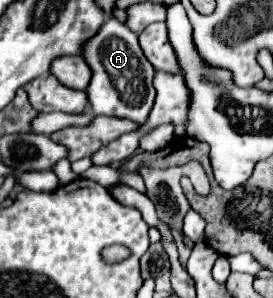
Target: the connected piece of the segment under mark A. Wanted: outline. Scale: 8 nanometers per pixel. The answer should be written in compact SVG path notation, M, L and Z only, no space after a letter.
M108 18L104 26L100 26L100 30L90 38L90 42L84 42L82 56L92 70L90 84L86 86L90 110L94 114L128 118L138 124L146 122L156 98L156 90L152 88L152 78L156 70L146 60L138 44L138 36L128 30L126 24L118 22L116 18Z

